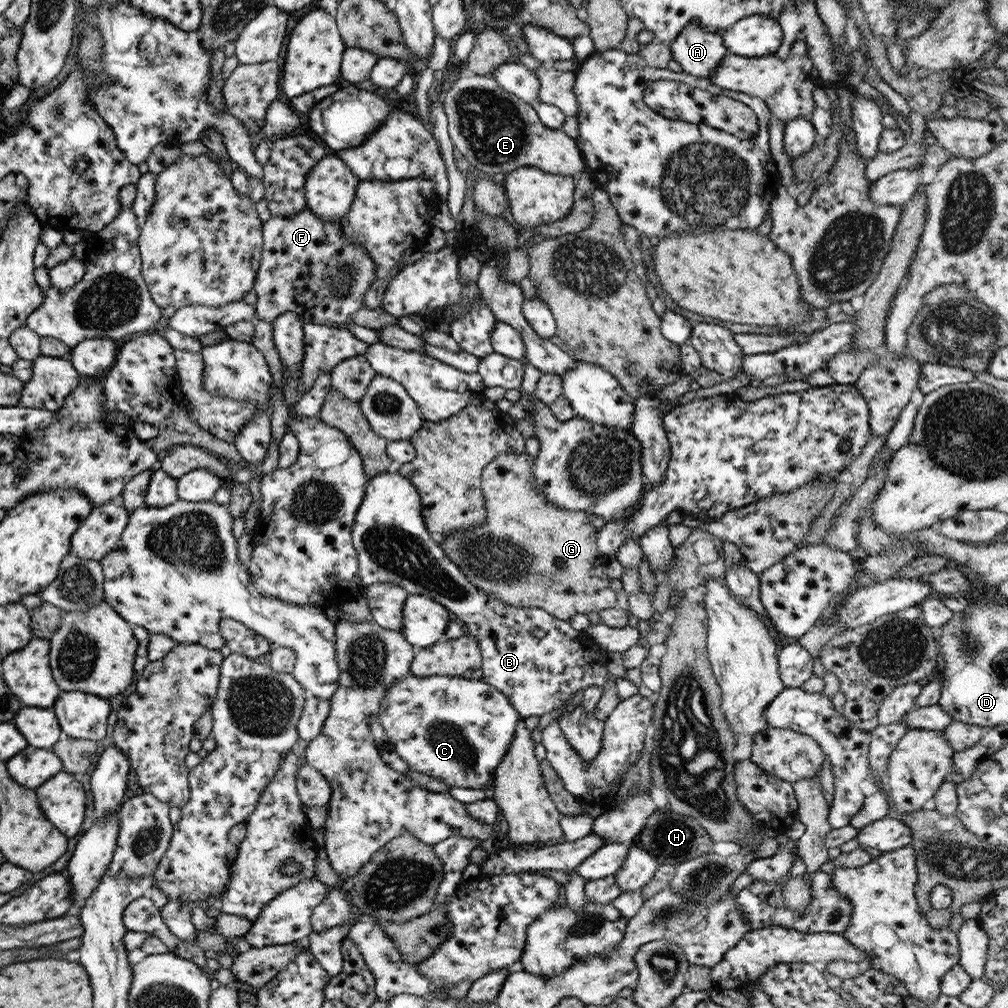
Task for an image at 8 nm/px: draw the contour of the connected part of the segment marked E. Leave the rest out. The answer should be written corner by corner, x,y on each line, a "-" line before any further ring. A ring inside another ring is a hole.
465,73
452,82
440,100
446,116
446,131
453,147
461,153
471,168
484,173
485,177
498,178
523,166
539,168
549,174
571,177
576,177
585,170
585,161
575,140
560,129
547,128
539,120
534,105
527,104
514,94
503,90
491,76

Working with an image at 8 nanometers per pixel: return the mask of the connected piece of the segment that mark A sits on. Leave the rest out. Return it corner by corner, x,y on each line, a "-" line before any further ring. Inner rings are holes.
689,25
668,44
671,59
682,71
697,78
709,78
727,54
721,33
711,33
697,25

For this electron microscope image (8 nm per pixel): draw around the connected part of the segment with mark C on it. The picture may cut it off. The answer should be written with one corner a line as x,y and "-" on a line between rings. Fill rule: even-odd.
405,675
383,693
377,709
377,722
387,736
386,745
400,756
410,770
437,778
449,788
473,790
484,790
493,784
497,764
513,740
518,718
513,705
496,688
481,679
469,680
459,676

